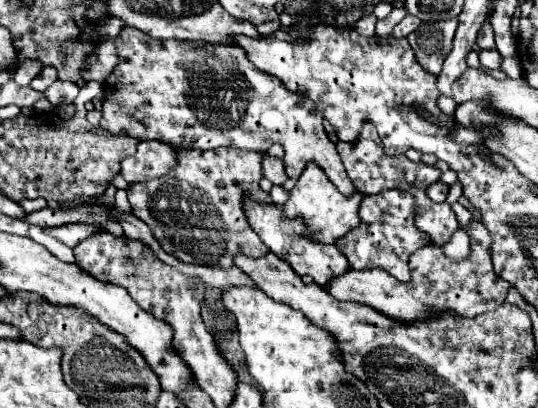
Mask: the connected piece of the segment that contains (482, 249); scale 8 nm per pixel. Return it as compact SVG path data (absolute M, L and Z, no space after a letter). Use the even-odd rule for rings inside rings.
M471 219L469 225L461 225L461 227L471 235L471 255L467 259L461 259L459 263L447 259L441 247L429 243L411 255L409 283L397 281L395 277L387 275L387 271L383 269L365 269L365 271L351 269L339 277L333 277L325 289L329 291L329 295L333 295L339 301L363 303L405 323L427 317L431 309L433 311L447 309L459 317L475 317L485 311L495 311L505 301L509 283L505 279L499 279L499 275L495 275L493 271L491 235L485 223L477 219Z

